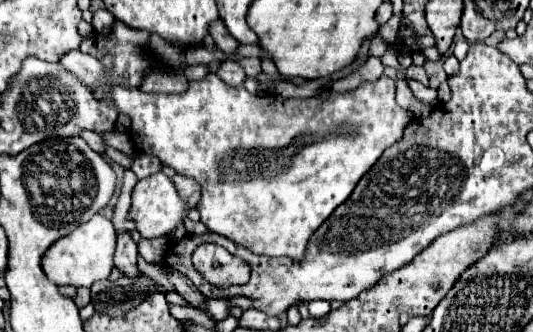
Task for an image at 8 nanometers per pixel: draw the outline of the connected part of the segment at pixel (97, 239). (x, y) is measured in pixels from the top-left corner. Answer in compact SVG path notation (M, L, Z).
M94 214L86 224L54 242L44 254L42 270L56 286L90 288L98 280L106 280L114 270L114 250L116 250L116 230L104 214Z

